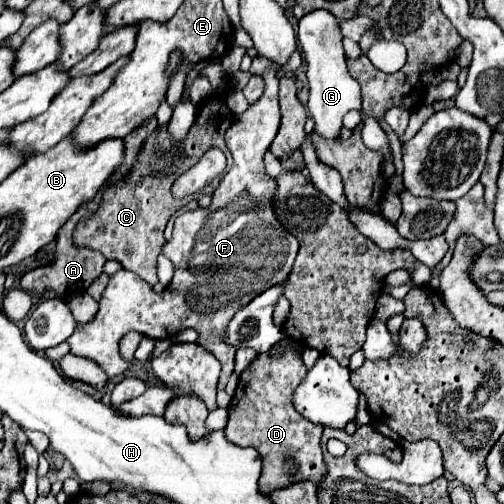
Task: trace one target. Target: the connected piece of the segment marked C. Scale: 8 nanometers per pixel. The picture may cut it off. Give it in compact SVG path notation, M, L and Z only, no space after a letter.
M211 97L199 111L195 125L191 127L187 139L183 143L175 143L169 139L169 135L163 129L157 129L143 145L143 151L139 155L139 161L133 165L131 173L123 183L117 183L113 187L105 189L103 201L99 211L89 217L87 221L79 223L75 229L75 243L77 247L91 247L101 251L107 259L117 259L123 269L133 271L149 285L157 283L157 271L155 263L161 255L161 249L165 245L165 225L175 215L175 211L189 201L197 199L199 195L185 197L183 201L175 201L171 197L171 185L175 177L191 169L207 149L221 143L223 133L227 127L231 127L231 113L225 105L223 97Z

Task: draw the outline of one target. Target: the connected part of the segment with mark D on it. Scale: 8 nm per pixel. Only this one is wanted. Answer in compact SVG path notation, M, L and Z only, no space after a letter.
M287 349L279 357L269 357L261 353L253 363L241 373L237 391L229 405L229 423L225 435L231 443L239 447L255 447L263 457L261 489L271 493L279 487L287 487L293 481L311 479L321 483L325 475L325 465L321 457L321 433L323 427L315 427L309 419L303 419L291 403L295 387L307 377L307 367L301 361L301 355Z

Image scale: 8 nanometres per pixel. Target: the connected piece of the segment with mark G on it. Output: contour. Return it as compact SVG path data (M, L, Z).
M317 9L301 17L297 27L297 39L305 53L307 81L309 81L309 113L315 121L315 133L323 139L337 139L343 127L343 117L351 109L361 109L361 89L359 83L347 71L347 57L343 51L341 27L333 13Z

